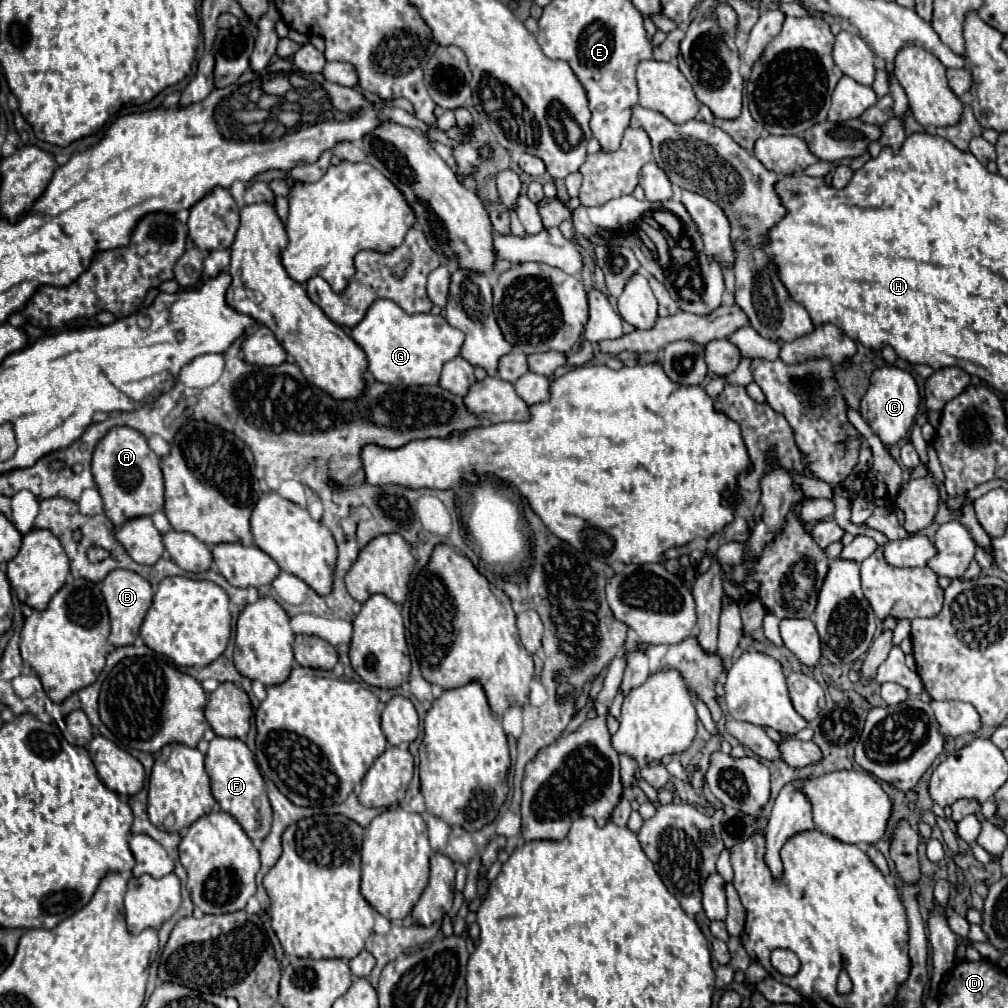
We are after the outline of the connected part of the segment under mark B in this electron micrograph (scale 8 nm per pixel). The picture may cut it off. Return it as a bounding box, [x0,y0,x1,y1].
[101,570,153,646]

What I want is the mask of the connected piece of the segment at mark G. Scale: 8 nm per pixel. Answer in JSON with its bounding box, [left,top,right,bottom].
[351,300,463,386]

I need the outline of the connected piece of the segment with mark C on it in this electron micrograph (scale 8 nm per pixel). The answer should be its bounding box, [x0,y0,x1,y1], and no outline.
[861,364,921,446]

